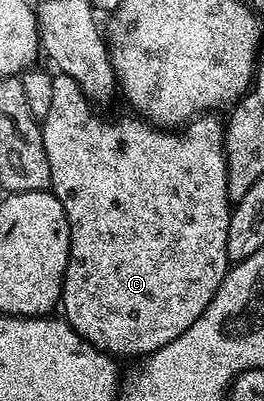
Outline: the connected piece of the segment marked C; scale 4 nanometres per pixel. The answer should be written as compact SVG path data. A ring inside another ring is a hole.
M63 74L53 75L54 95L50 97L50 114L42 122L40 133L46 150L46 162L50 162L50 189L52 195L62 202L68 223L68 265L64 271L64 289L60 292L63 319L86 342L113 358L120 356L140 356L147 358L162 346L174 342L210 306L218 286L222 286L224 275L228 273L230 261L226 250L226 236L230 230L230 218L234 207L228 198L227 154L224 153L224 127L221 117L216 114L201 114L176 130L161 130L139 115L120 116L117 120L103 120L97 109L82 94L78 82Z

